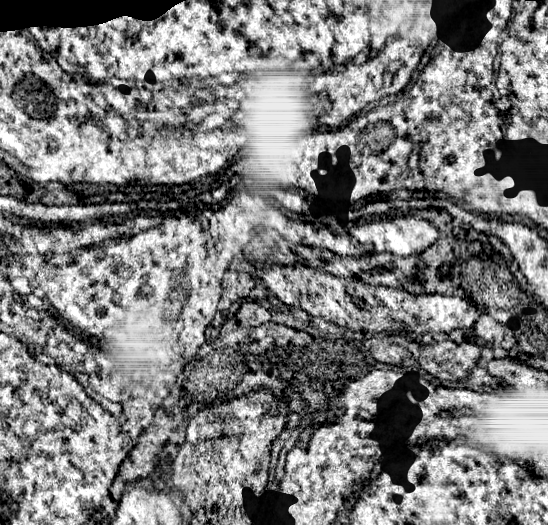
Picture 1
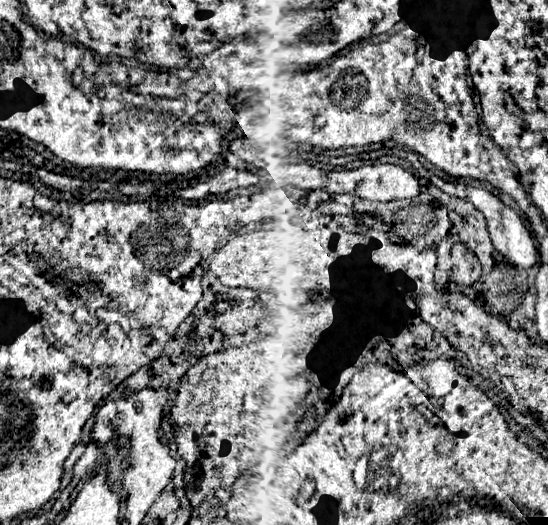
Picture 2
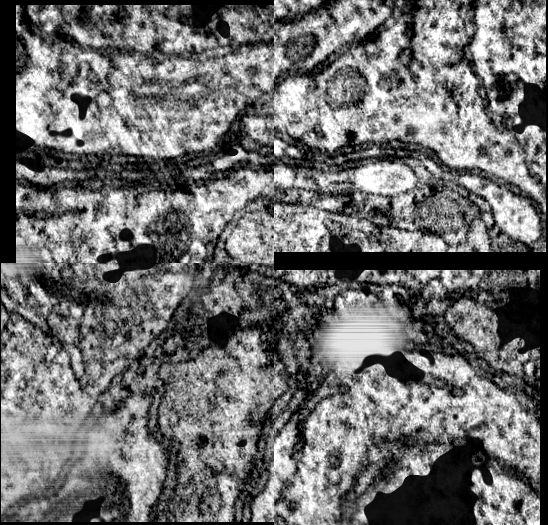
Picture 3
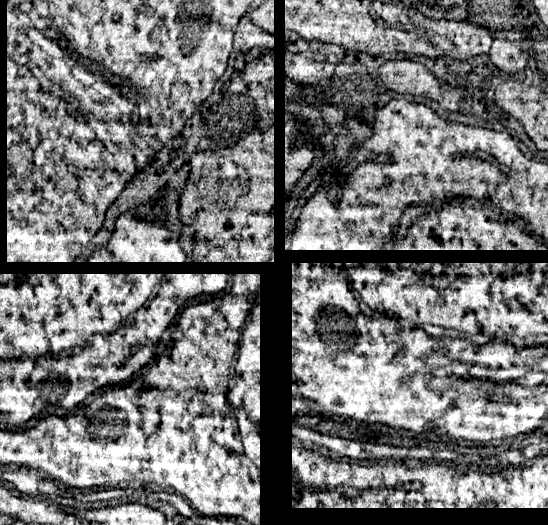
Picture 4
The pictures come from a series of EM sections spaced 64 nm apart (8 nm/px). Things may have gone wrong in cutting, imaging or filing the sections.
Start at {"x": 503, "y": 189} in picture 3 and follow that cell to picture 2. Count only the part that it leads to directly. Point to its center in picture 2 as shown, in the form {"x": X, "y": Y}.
{"x": 507, "y": 231}

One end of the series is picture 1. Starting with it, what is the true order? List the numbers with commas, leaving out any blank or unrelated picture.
1, 4, 3, 2

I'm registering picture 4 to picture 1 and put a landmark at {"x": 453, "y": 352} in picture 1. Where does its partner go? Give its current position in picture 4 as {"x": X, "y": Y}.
{"x": 464, "y": 77}

